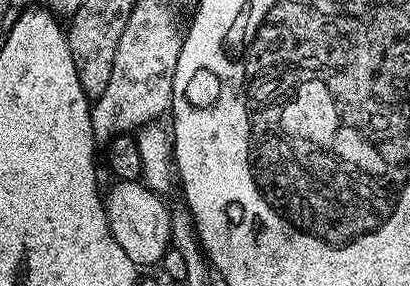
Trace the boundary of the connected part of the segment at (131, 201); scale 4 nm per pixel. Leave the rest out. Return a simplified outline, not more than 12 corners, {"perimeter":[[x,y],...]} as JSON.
{"perimeter":[[140,180],[103,201],[115,244],[138,268],[171,246],[171,211]]}

